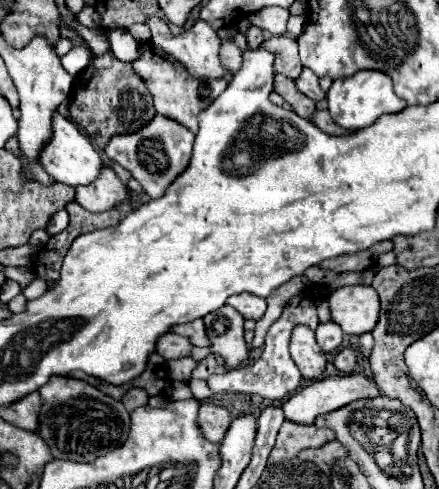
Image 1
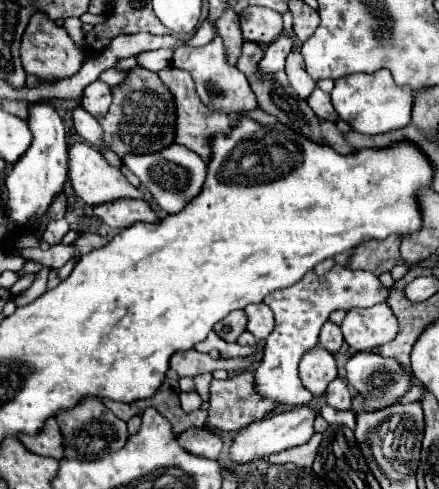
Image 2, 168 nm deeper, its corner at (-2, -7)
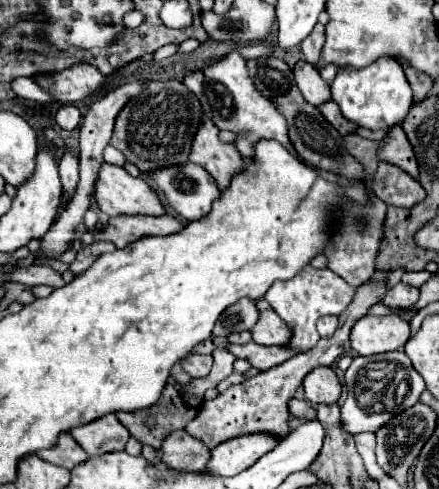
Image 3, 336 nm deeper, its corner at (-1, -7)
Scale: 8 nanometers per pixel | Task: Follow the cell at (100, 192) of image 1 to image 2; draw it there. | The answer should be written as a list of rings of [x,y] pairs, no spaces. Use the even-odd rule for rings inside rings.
[[[118,199],[116,203],[104,203],[102,207],[94,207],[94,213],[112,229],[126,229],[138,221],[144,223],[160,221],[160,217],[142,199]]]

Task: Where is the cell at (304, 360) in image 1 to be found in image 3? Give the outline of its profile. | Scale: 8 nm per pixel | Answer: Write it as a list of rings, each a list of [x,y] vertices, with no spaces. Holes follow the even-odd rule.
[[[315,367],[303,379],[303,389],[307,401],[319,403],[335,403],[341,395],[341,383],[331,367]]]

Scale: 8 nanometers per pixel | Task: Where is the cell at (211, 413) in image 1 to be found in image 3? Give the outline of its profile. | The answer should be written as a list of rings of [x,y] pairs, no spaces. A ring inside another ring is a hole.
[[[173,431],[161,447],[161,459],[179,471],[203,471],[211,451],[187,431]]]

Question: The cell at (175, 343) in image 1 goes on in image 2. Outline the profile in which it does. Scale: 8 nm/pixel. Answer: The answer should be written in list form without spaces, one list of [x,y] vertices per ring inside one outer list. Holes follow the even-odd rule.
[[[196,349],[188,353],[178,353],[170,359],[170,367],[180,377],[196,377],[200,373],[212,373],[216,369],[226,369],[230,373],[244,371],[254,365],[254,359],[212,359],[208,353],[198,353]]]

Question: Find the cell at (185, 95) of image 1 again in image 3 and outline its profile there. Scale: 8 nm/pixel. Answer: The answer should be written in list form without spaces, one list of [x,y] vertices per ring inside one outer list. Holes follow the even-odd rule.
[[[203,115],[201,127],[193,139],[193,147],[189,153],[189,161],[201,165],[219,185],[225,189],[237,171],[243,169],[241,153],[235,143],[225,143],[219,139],[219,129],[211,123],[209,117]]]

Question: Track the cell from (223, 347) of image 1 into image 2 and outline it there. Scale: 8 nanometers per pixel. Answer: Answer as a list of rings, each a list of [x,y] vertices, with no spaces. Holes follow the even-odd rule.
[[[238,309],[238,311],[232,311],[230,315],[226,315],[222,321],[218,321],[214,325],[214,331],[218,333],[218,337],[226,339],[228,343],[234,343],[246,331],[246,323],[248,323],[246,313],[242,309]]]

